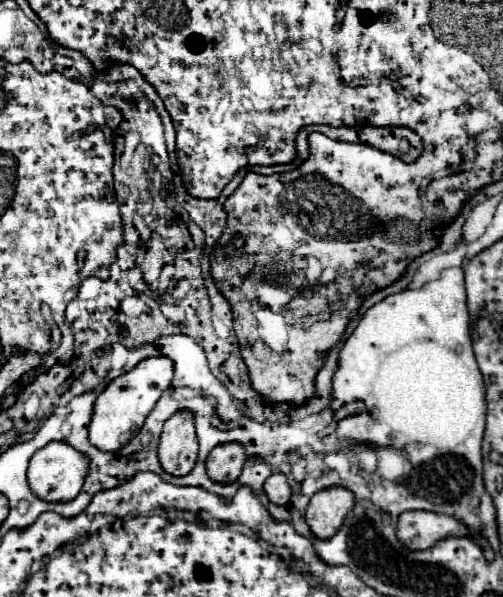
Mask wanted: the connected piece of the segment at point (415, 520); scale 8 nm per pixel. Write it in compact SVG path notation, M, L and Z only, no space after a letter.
M405 511L397 521L397 537L409 549L429 549L443 537L465 537L468 528L455 517L431 511Z

